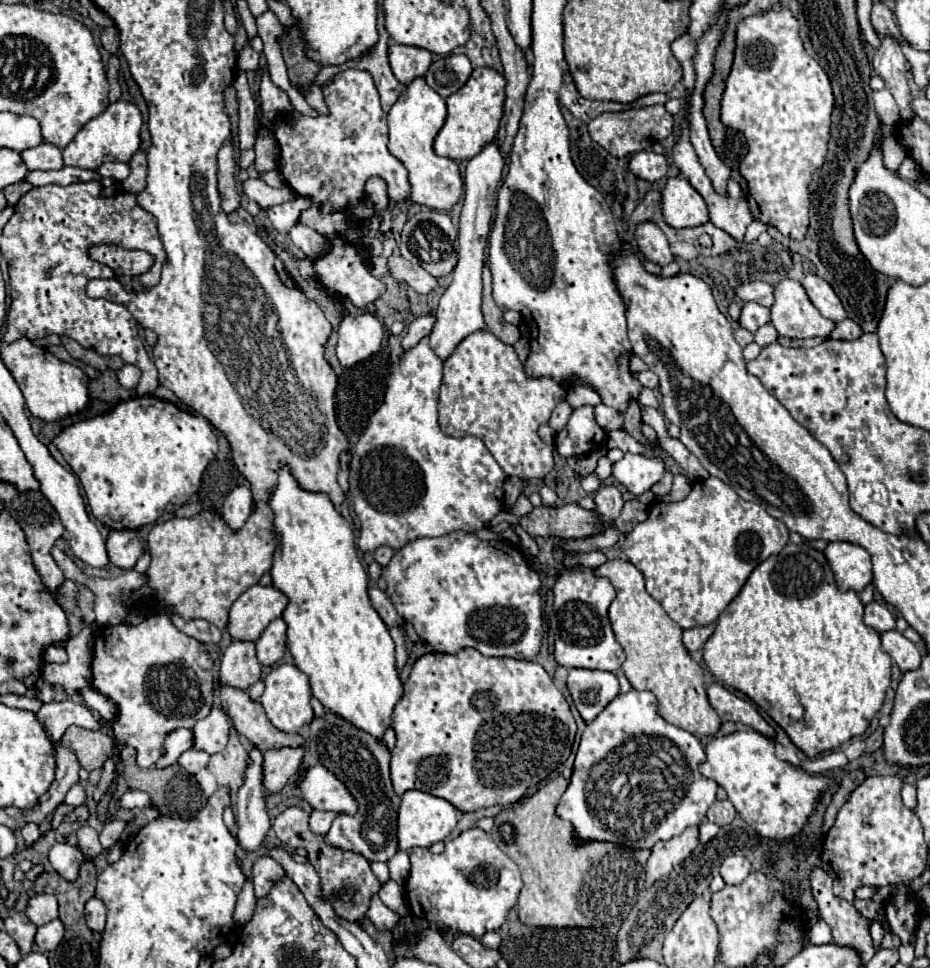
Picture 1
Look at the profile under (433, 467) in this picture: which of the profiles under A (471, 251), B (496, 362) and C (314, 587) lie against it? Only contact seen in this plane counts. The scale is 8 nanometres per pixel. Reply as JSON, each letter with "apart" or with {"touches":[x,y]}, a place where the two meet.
{"A":{"touches":[433,350]},"B":{"touches":[466,435]},"C":{"touches":[356,543]}}

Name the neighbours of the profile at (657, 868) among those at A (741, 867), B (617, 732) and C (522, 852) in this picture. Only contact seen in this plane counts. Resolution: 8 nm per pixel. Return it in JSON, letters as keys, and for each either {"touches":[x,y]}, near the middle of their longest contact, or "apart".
{"A":"apart","B":{"touches":[673,836]},"C":{"touches":[644,868]}}

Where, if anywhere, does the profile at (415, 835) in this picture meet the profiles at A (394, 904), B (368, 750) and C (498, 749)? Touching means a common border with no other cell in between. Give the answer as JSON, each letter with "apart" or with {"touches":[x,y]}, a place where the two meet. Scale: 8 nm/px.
{"A":"apart","B":{"touches":[396,822]},"C":{"touches":[434,796]}}

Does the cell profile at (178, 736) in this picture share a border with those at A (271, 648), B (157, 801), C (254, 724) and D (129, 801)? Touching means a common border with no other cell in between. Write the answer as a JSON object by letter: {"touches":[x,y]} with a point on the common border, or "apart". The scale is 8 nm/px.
{"A":"apart","B":{"touches":[165,766]},"C":"apart","D":"apart"}

